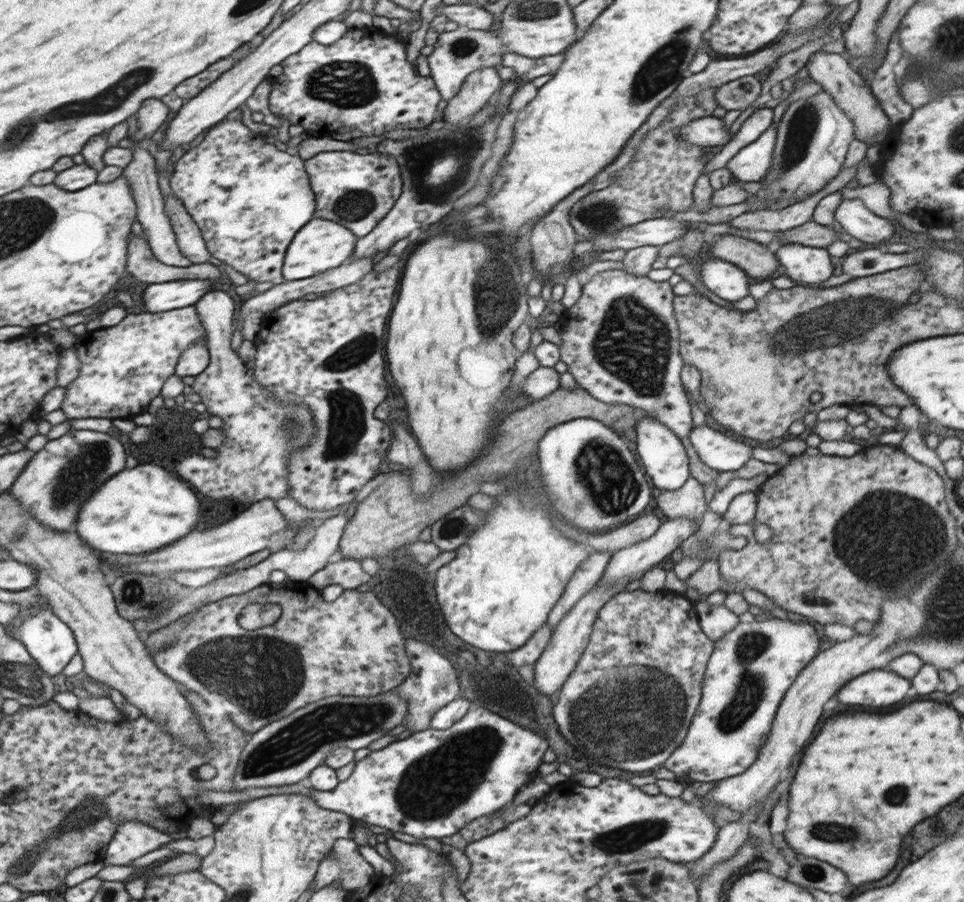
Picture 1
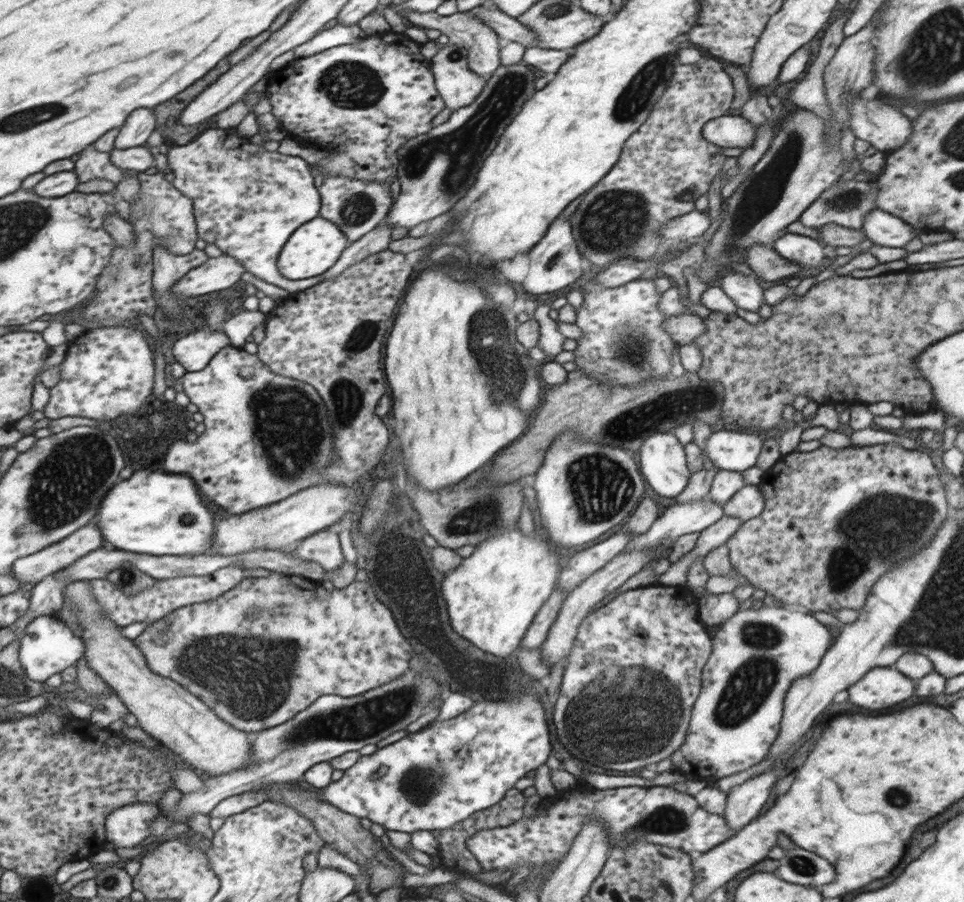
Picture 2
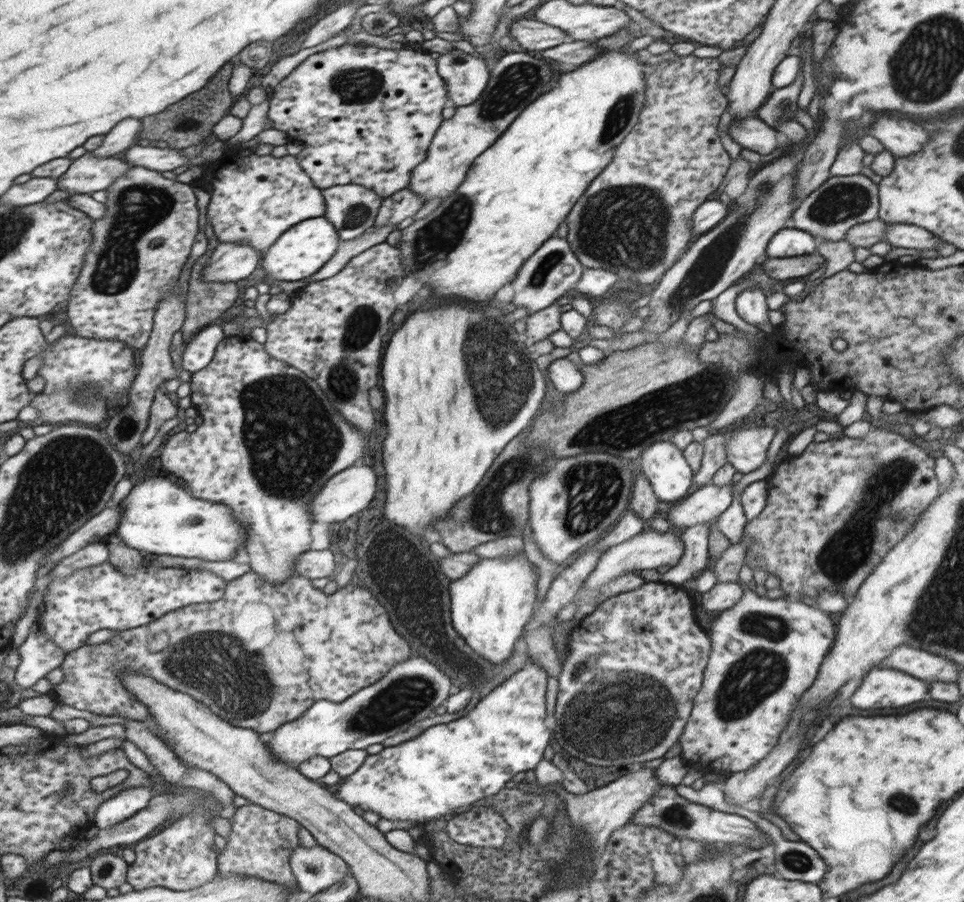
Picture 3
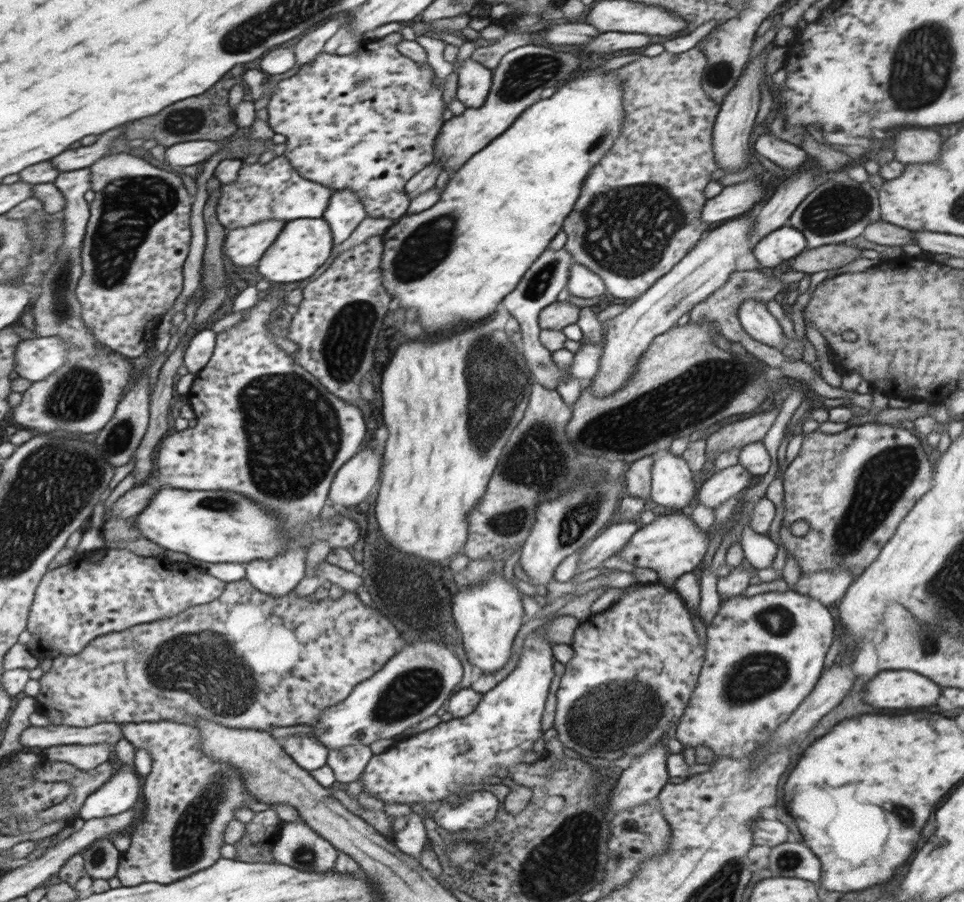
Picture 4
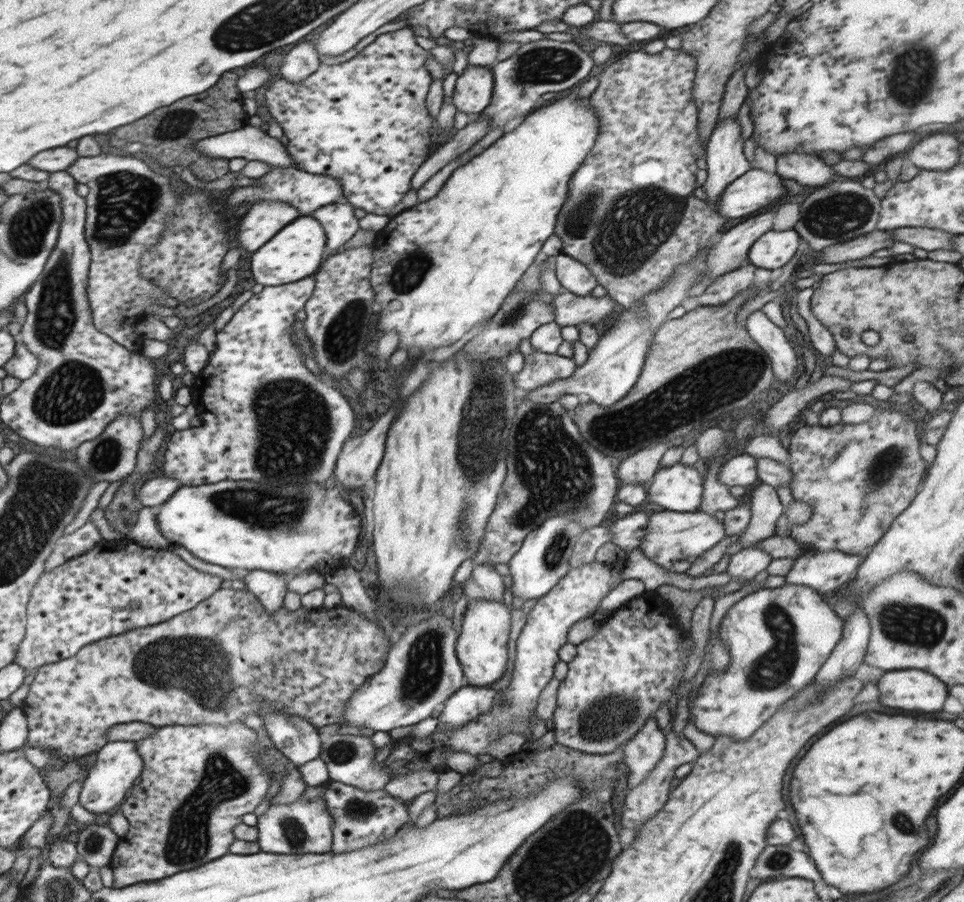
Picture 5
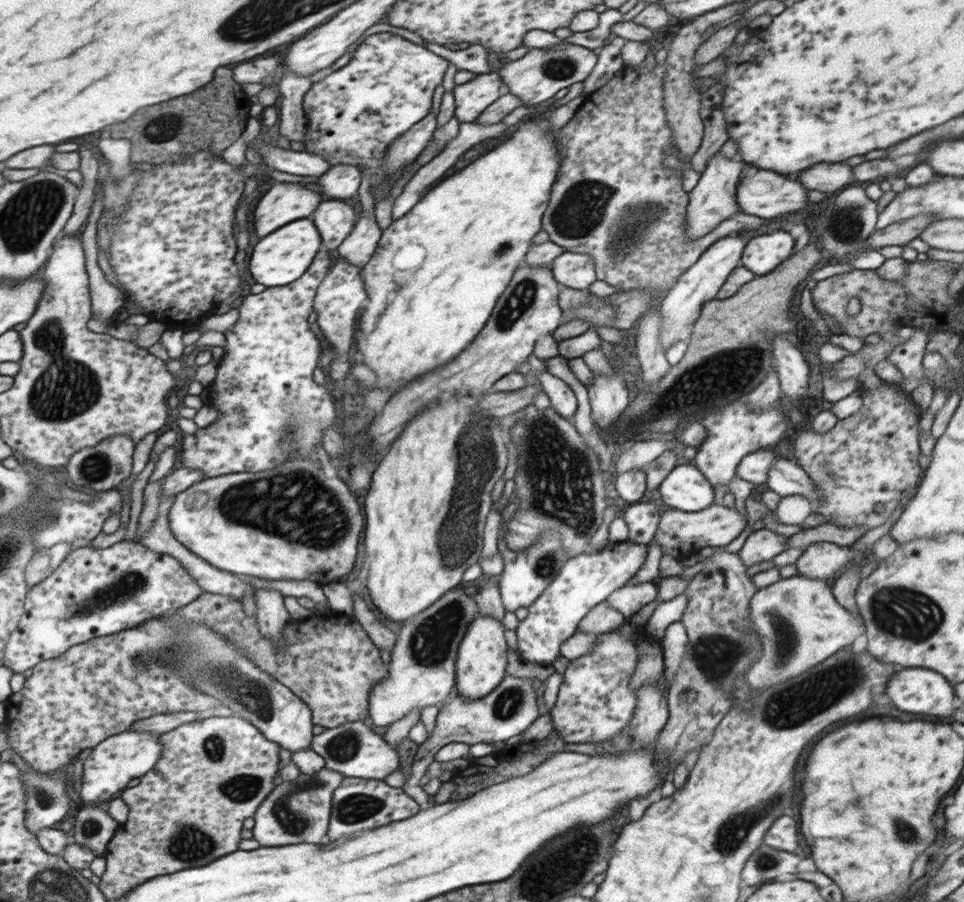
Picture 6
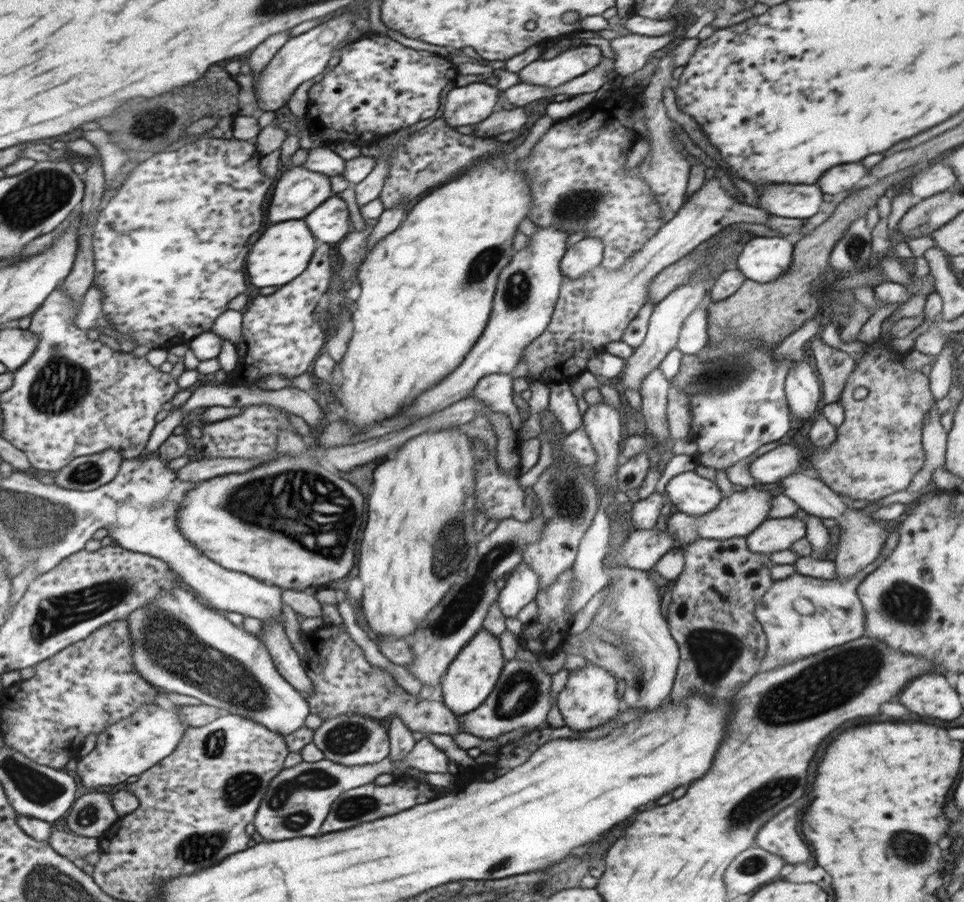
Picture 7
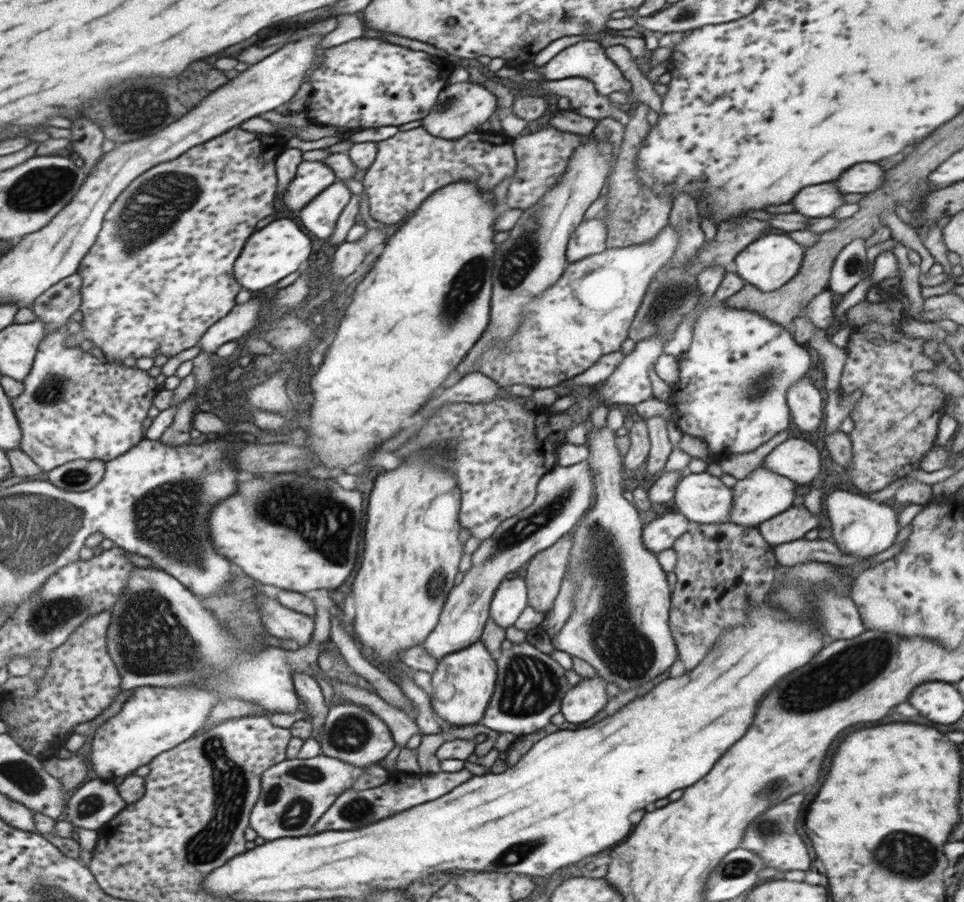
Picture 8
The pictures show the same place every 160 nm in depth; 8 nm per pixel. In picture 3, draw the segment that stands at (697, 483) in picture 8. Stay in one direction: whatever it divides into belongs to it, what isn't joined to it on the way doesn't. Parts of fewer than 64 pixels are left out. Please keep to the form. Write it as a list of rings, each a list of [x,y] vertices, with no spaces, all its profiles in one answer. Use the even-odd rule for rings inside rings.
[[[671,441],[654,442],[635,463],[648,479],[650,487],[659,500],[674,502],[688,494],[694,472],[688,461]]]

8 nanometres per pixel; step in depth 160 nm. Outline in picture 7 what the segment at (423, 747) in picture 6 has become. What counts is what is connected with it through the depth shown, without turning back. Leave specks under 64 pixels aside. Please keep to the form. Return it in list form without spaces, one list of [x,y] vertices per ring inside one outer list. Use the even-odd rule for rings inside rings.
[[[534,653],[536,661],[524,661],[517,657],[506,660],[501,675],[492,693],[476,710],[458,717],[463,732],[488,739],[506,734],[510,730],[538,728],[546,722],[550,708],[556,705],[551,693],[551,676],[540,667],[540,656]]]

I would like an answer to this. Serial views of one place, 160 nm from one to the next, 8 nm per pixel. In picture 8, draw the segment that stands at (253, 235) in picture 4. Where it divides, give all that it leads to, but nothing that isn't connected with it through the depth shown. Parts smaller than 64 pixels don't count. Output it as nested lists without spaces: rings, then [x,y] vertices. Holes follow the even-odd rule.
[[[302,161],[295,177],[284,192],[284,206],[288,210],[302,210],[315,196],[326,190],[338,178],[335,172],[322,161]]]

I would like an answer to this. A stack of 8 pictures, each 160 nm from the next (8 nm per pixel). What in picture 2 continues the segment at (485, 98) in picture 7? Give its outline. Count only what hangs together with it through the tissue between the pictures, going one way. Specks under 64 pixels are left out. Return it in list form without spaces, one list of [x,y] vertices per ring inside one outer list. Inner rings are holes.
[[[452,42],[438,49],[430,64],[435,87],[445,107],[452,112],[474,102],[487,83],[480,75],[470,71],[467,50]]]

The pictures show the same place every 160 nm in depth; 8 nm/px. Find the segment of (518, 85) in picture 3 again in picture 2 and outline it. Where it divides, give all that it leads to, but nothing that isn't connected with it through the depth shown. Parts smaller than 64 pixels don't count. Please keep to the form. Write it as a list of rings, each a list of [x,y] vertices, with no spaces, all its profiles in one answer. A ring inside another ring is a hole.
[[[524,62],[500,66],[474,102],[453,111],[446,122],[398,148],[397,179],[401,189],[384,221],[392,228],[410,230],[450,212],[474,184],[480,167],[498,144],[504,129],[537,91],[534,80],[537,80],[534,68]]]

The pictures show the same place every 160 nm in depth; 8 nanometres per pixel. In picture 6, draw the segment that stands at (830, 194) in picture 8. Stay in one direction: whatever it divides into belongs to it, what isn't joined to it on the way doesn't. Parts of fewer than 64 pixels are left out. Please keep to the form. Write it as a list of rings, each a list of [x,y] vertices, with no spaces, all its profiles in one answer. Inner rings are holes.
[[[759,169],[737,185],[736,202],[740,211],[762,219],[782,218],[802,211],[808,204],[806,198],[806,188],[800,181],[788,180],[774,171]]]

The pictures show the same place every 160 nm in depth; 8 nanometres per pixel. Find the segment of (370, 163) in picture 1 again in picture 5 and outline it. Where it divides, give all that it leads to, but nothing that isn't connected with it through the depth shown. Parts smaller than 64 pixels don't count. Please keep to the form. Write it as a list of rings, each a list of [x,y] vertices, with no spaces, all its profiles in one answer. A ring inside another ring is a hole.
[[[338,201],[322,206],[322,210],[314,211],[314,218],[324,226],[328,238],[326,250],[338,249],[348,242],[359,229],[358,218],[354,215],[352,205]]]

